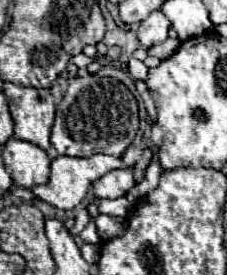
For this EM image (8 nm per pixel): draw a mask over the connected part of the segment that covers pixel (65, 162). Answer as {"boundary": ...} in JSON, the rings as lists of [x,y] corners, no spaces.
{"boundary":[[[96,153],[92,157],[86,157],[86,159],[82,159],[82,157],[66,157],[66,155],[64,157],[56,157],[52,161],[52,165],[50,165],[50,181],[46,185],[34,187],[32,193],[38,199],[42,199],[42,201],[46,201],[46,203],[50,203],[50,205],[54,205],[58,209],[74,209],[76,205],[80,205],[80,201],[84,199],[86,191],[90,189],[90,185],[96,179],[100,179],[108,171],[120,169],[120,167],[126,167],[122,157],[112,157],[112,155],[102,155],[102,153]]]}

